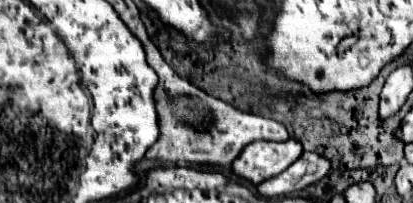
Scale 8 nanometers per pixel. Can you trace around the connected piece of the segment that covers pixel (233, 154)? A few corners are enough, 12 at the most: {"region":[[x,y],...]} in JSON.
{"region":[[197,86],[155,88],[147,160],[229,166],[281,122]]}

